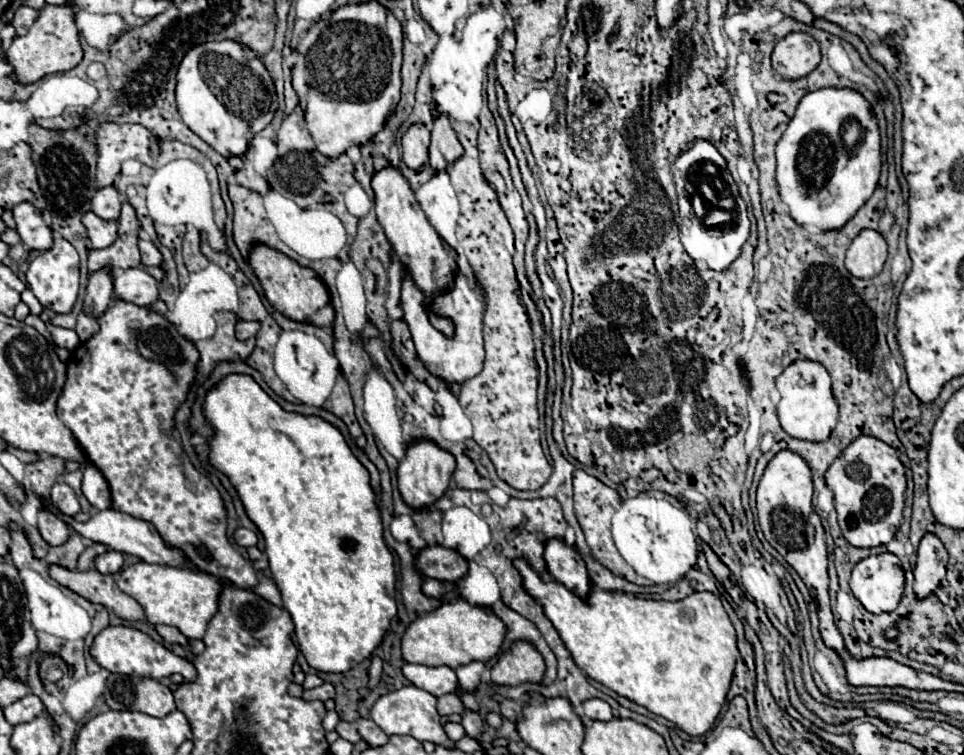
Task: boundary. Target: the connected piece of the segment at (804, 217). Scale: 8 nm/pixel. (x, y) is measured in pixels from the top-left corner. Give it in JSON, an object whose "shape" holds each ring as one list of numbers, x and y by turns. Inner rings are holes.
{"shape":[[819,88,813,90,809,94,803,96,803,100,797,106,795,116,791,118,787,130,783,132,779,144,777,144,777,184,779,184,779,194,781,200,789,206,789,214,793,216,793,220,797,220,797,224,807,226,819,226,821,230,833,230,833,228,841,228,843,224,847,224,847,220,851,220,855,216,855,212,871,198,871,194,877,188,877,180,879,180,879,172,881,172,881,136,879,136,879,126,877,126,877,118,873,114,873,106,865,100,865,96,853,88]]}

